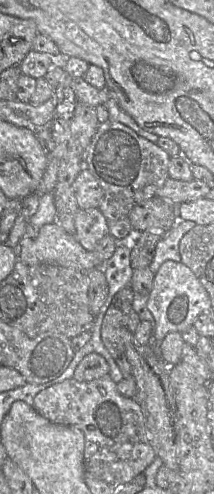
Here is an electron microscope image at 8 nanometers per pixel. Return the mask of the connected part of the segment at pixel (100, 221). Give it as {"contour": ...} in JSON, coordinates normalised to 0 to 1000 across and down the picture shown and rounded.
{"contour":[[[369,421],[350,431],[346,451],[346,480],[407,508],[435,508],[453,492],[509,474],[495,441],[458,421]]]}

